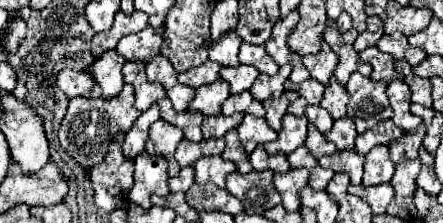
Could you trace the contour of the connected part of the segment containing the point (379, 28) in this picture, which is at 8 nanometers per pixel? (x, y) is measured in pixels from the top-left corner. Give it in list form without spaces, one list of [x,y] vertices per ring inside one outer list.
[[[369,16],[369,18],[367,18],[367,30],[361,32],[361,34],[357,36],[357,40],[355,40],[355,50],[361,52],[361,50],[365,50],[367,46],[375,46],[381,36],[383,36],[383,22],[381,22],[381,18]]]

